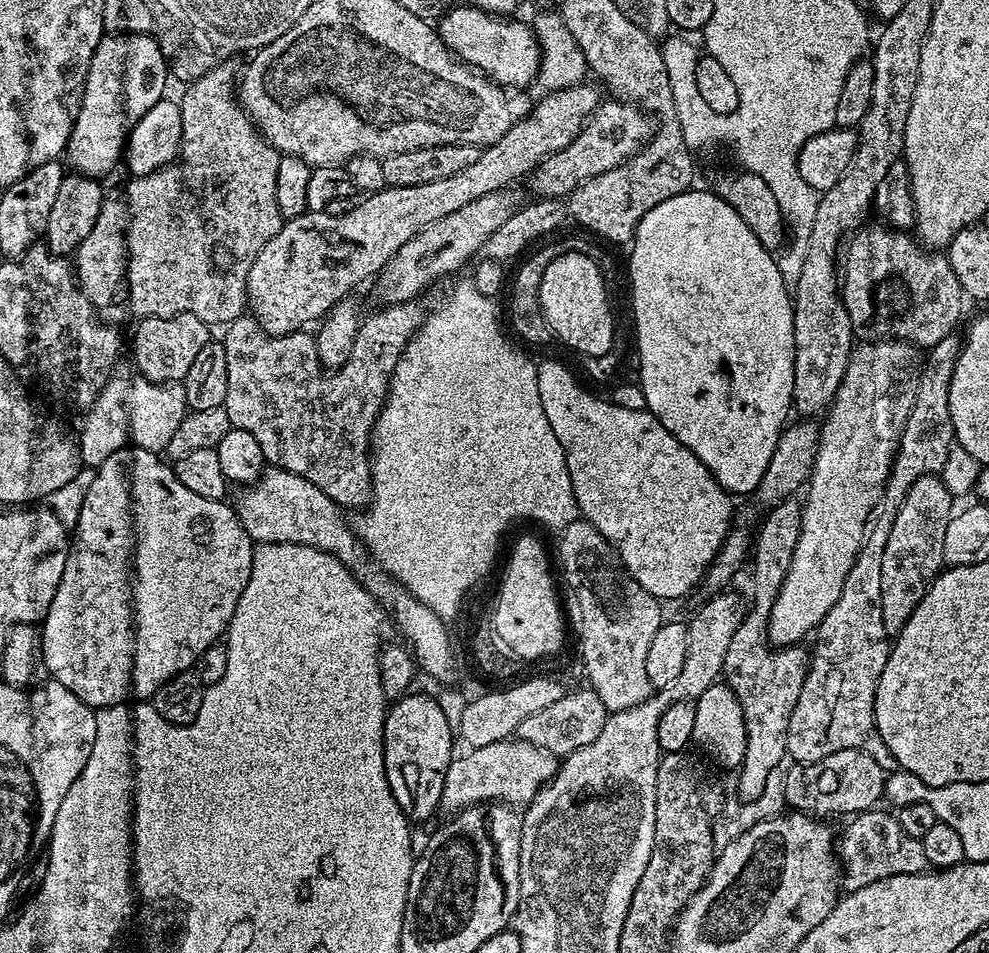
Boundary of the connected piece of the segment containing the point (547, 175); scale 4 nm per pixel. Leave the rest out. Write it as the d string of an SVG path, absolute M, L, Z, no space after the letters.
M615 98L605 99L594 110L594 114L584 123L584 129L562 150L550 154L527 177L529 184L540 198L564 198L598 174L606 174L619 164L625 164L632 156L637 156L641 148L652 138L654 120L643 108L626 104Z

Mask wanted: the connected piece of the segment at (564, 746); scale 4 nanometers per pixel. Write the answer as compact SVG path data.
M583 686L565 691L558 702L550 702L546 710L526 718L522 726L518 726L514 733L515 739L525 740L557 758L570 755L574 750L582 750L582 746L590 746L598 734L602 734L602 726L606 726L610 713L602 702L602 698L596 696L596 691L591 686Z

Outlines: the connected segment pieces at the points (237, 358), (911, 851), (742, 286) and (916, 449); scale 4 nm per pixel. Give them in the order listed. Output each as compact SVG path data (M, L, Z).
M416 302L389 304L381 307L379 309L381 312L376 312L373 316L365 315L358 330L358 338L350 350L350 358L341 368L332 371L325 370L322 367L316 349L316 338L311 331L301 330L288 332L285 336L272 336L266 330L262 330L260 323L253 320L251 315L239 316L239 318L227 325L225 332L228 333L222 337L222 343L226 350L226 398L223 407L230 418L232 426L238 430L246 430L247 433L251 433L255 437L255 441L262 448L265 461L271 467L290 470L290 474L298 474L302 478L306 478L306 482L314 482L314 486L318 486L318 490L322 490L322 494L326 494L341 509L347 510L348 507L357 508L357 510L361 509L371 499L370 441L372 439L372 428L376 425L380 407L384 405L384 398L388 394L388 384L392 381L392 375L398 366L400 356L406 350L406 346L411 342L413 336L416 335L417 330L424 325L426 312L425 309L420 309L418 305L419 303Z
M864 812L856 813L847 822L849 824L845 826L844 834L838 838L838 862L842 867L842 884L848 892L870 886L870 882L878 882L894 874L914 874L929 867L926 850L922 850L920 840L882 842L882 826L872 826L872 822L864 822Z
M689 190L678 194L674 198L666 198L666 202L658 202L658 206L654 206L654 210L650 210L642 218L642 222L636 227L636 234L632 238L630 251L632 257L628 260L628 276L632 279L632 316L636 319L636 348L640 351L638 363L640 365L641 382L640 389L646 394L646 409L656 415L658 422L662 422L662 426L666 426L666 430L670 430L670 434L674 434L674 438L678 438L678 442L682 442L682 446L695 454L706 466L706 470L710 470L710 474L720 485L724 487L724 491L729 494L737 494L736 492L746 492L752 494L758 484L762 482L762 476L766 474L767 466L770 464L771 456L774 454L775 447L778 446L781 432L789 423L788 411L793 411L792 391L794 390L794 354L796 353L796 343L794 342L794 314L792 313L792 296L790 295L789 285L784 282L784 275L778 270L776 265L777 257L773 255L769 249L762 246L762 242L758 242L758 238L750 230L750 226L746 226L746 222L742 222L740 215L729 206L721 196L716 195L715 191L696 192L697 190Z
M947 350L942 356L932 352L923 361L918 378L918 394L914 394L914 406L910 410L910 418L906 418L906 426L900 435L896 457L892 459L888 481L884 483L884 495L875 509L874 519L867 529L864 543L858 550L858 558L854 558L854 566L850 566L850 574L846 574L846 582L842 582L842 594L838 594L838 602L830 606L830 614L822 618L820 627L814 633L816 645L811 645L810 648L806 682L802 682L802 694L798 694L798 703L794 705L794 714L790 714L788 727L787 755L795 763L818 762L819 759L826 758L835 751L851 748L864 749L874 759L881 762L889 759L888 748L876 734L876 719L874 718L874 698L878 678L882 674L882 666L886 666L890 647L890 634L882 622L882 553L886 551L886 538L890 538L896 511L899 510L910 486L914 486L914 482L918 482L920 476L943 473L948 451L954 446L948 387L955 364L956 352L952 350Z

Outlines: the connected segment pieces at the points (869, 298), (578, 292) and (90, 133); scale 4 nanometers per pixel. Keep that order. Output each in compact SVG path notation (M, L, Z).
M883 223L870 224L851 233L838 268L838 276L842 281L840 296L850 314L853 329L873 332L880 336L876 338L891 338L896 342L914 344L921 350L932 350L943 345L943 340L955 330L956 323L964 312L964 304L966 305L964 291L947 255L940 250L926 250L925 245L907 231L897 230Z
M566 250L542 274L540 305L553 337L573 348L581 357L613 351L612 308L608 305L608 288L600 268L584 252Z
M105 35L100 45L94 50L94 58L90 62L90 70L84 79L84 93L80 103L80 113L74 122L74 130L68 139L66 149L66 164L73 173L93 178L104 178L107 172L116 168L116 163L121 163L126 152L128 136L132 127L144 117L158 101L165 99L164 87L170 81L168 61L165 60L160 43L155 35L142 36L114 36Z

